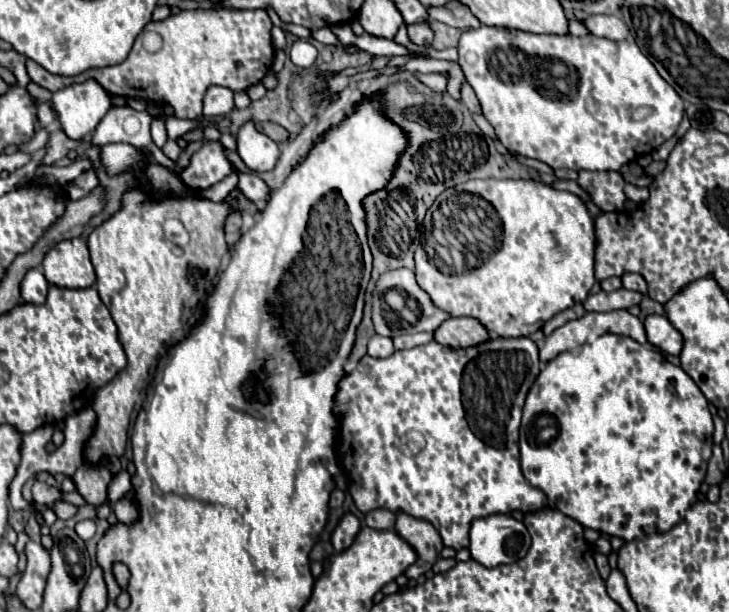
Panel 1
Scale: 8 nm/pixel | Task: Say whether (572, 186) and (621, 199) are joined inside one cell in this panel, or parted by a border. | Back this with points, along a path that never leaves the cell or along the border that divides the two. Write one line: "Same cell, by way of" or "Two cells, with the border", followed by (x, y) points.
Two cells, with the border (575, 178), (579, 186), (581, 186), (581, 188), (583, 188), (583, 190), (585, 190), (587, 194), (589, 194), (592, 201)

